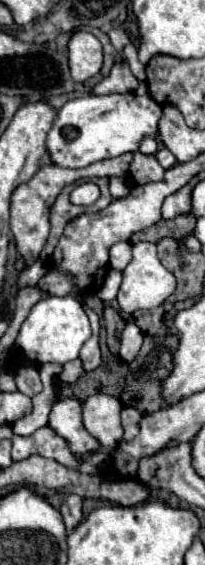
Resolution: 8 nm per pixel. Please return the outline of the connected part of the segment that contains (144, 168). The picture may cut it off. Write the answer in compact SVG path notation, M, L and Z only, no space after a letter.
M134 153L134 161L130 165L130 181L136 185L142 183L152 183L152 181L160 181L164 177L164 171L160 167L160 163L156 161L156 157L144 157L142 153Z

